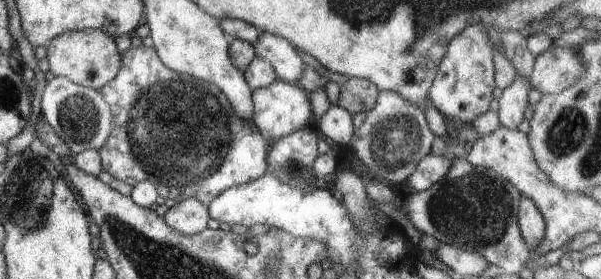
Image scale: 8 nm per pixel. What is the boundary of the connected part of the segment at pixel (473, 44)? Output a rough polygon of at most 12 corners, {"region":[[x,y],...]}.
{"region":[[470,25],[448,47],[431,87],[447,120],[490,109],[488,31]]}

